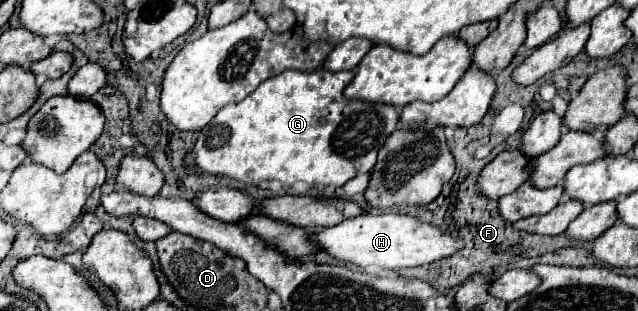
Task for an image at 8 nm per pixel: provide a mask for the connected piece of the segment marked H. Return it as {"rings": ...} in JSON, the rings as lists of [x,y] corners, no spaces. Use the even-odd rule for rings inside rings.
{"rings":[[[384,213],[384,215],[360,215],[354,219],[346,219],[344,223],[338,223],[336,227],[320,229],[318,235],[310,235],[312,241],[318,241],[318,245],[328,251],[332,257],[352,263],[360,269],[366,269],[370,265],[378,265],[382,269],[396,269],[396,267],[416,267],[440,261],[444,257],[454,255],[464,247],[464,241],[440,231],[436,225],[428,225],[418,221],[410,215],[398,215],[398,213]]]}

